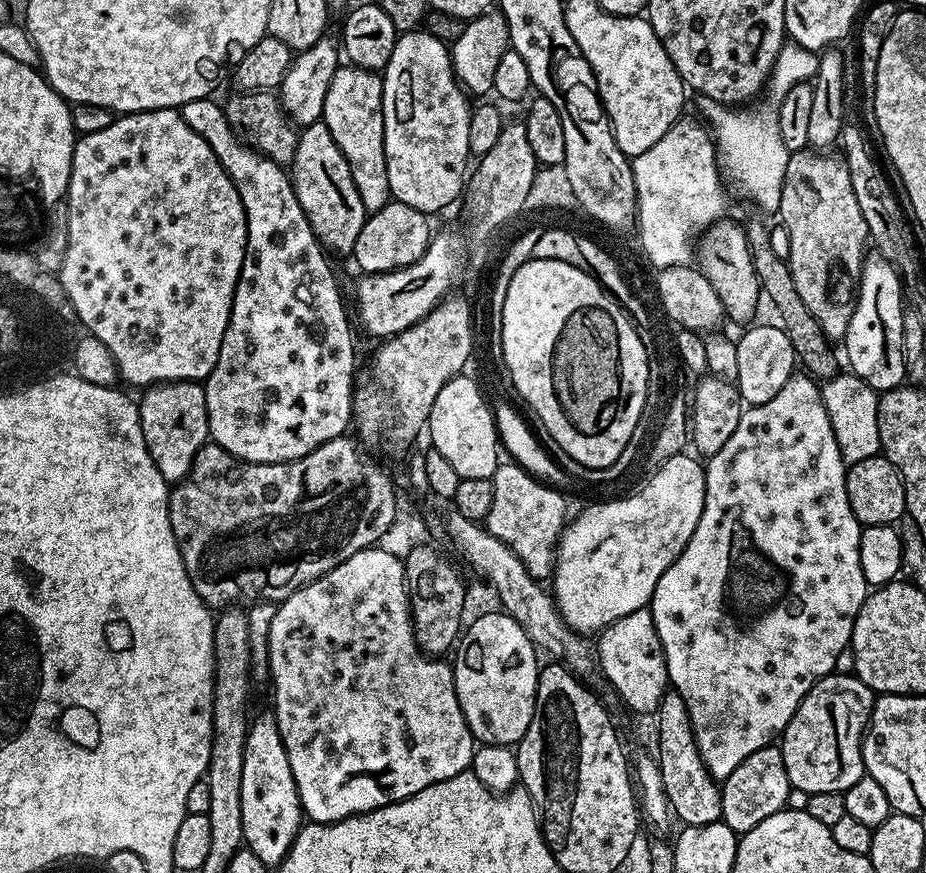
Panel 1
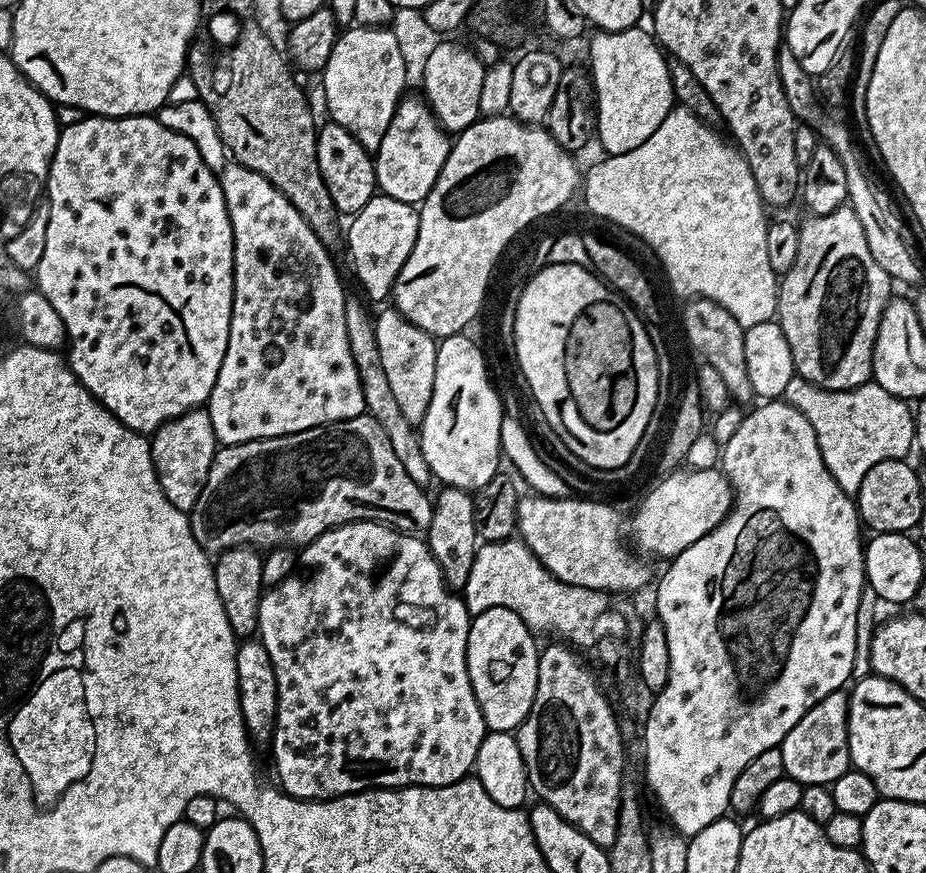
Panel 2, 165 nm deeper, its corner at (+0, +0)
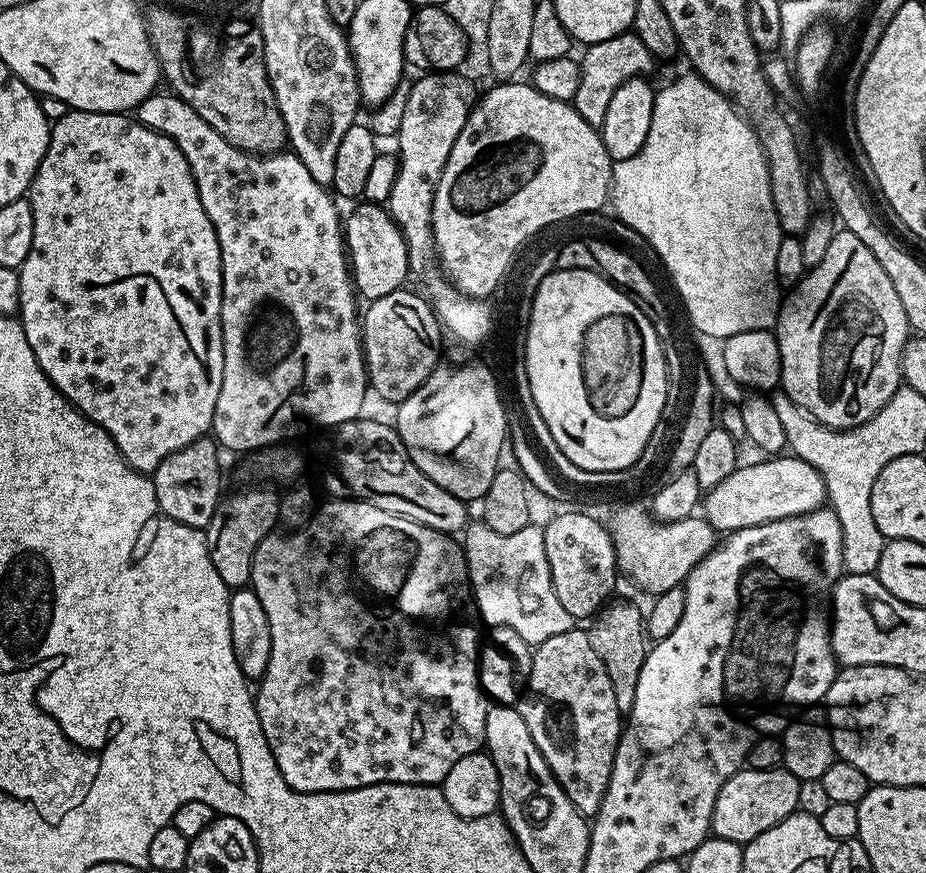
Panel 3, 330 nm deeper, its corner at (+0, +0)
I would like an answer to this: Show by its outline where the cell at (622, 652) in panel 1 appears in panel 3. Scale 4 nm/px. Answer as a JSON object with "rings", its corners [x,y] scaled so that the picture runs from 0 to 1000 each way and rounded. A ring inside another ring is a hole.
{"rings":[[[513,596],[506,597],[499,611],[506,670],[517,709],[524,716],[527,714],[528,721],[555,722],[555,726],[571,740],[611,726],[611,722],[620,718],[618,707],[603,690],[603,682],[598,678],[586,612],[587,606],[575,600],[556,612],[533,612],[533,607]]]}

